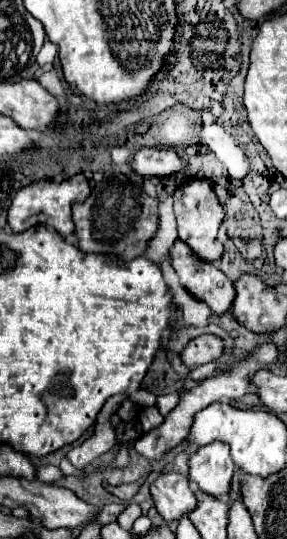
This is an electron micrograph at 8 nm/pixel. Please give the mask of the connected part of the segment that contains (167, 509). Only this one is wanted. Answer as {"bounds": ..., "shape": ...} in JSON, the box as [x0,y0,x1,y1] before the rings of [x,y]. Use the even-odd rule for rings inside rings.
{"bounds":[149,472,195,522],"shape":[[[161,472],[149,490],[157,512],[167,522],[179,520],[195,508],[195,494],[189,488],[189,480],[177,472]]]}

